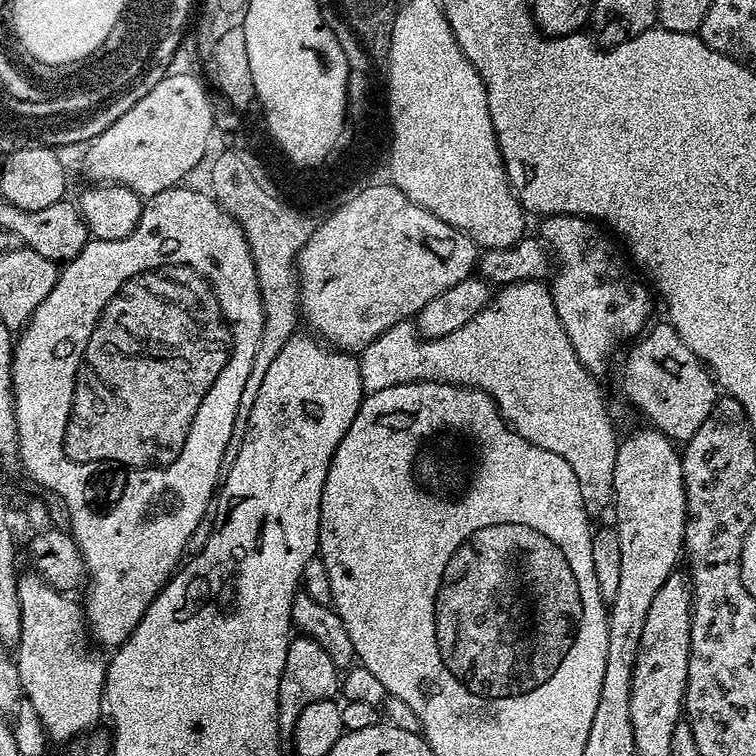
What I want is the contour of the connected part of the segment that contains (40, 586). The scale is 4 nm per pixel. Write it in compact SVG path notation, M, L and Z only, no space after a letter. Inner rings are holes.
M26 574L20 576L18 582L18 598L20 602L20 617L22 618L22 626L20 627L20 642L15 645L14 661L18 674L21 676L21 686L23 688L23 695L27 702L31 704L36 716L40 719L40 724L45 733L53 740L68 740L67 742L75 741L77 738L83 737L85 734L91 733L97 727L96 723L100 720L100 712L102 716L102 709L105 707L104 703L104 674L106 671L103 663L99 664L96 660L91 660L90 657L84 656L84 640L80 637L80 628L82 632L82 608L79 603L72 601L71 595L60 592L56 588L52 588L45 580L41 580L35 574Z

